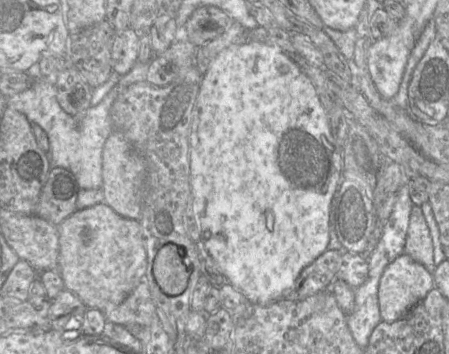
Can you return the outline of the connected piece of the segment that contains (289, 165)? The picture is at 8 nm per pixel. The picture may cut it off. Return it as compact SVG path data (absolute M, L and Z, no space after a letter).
M252 40L232 45L215 57L203 75L192 112L189 135L190 200L209 253L223 271L227 282L242 292L251 304L267 306L284 299L301 271L328 250L330 210L343 178L342 152L343 148L337 144L331 133L328 114L312 81L279 47Z

